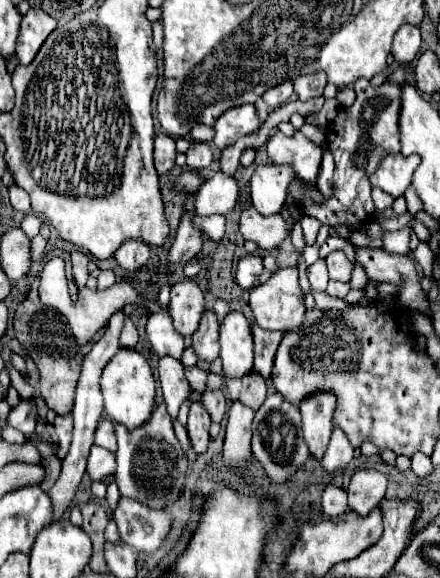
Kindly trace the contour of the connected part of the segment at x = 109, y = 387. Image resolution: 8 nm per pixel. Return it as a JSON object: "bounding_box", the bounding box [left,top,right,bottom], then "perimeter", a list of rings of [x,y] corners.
{"bounding_box":[102,350,156,430],"perimeter":[[[118,350],[102,372],[102,394],[104,410],[112,422],[124,424],[128,430],[144,426],[144,422],[152,416],[156,402],[156,382],[146,358],[136,350]]]}

